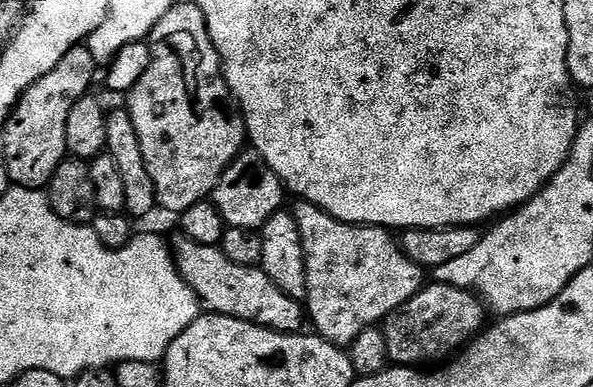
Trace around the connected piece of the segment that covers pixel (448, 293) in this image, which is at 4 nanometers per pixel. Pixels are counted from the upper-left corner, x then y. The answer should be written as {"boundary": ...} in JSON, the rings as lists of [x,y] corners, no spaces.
{"boundary":[[[436,282],[423,286],[416,297],[404,301],[384,321],[391,364],[422,369],[437,364],[437,359],[446,361],[457,356],[483,330],[486,315],[487,308],[472,291]]]}

